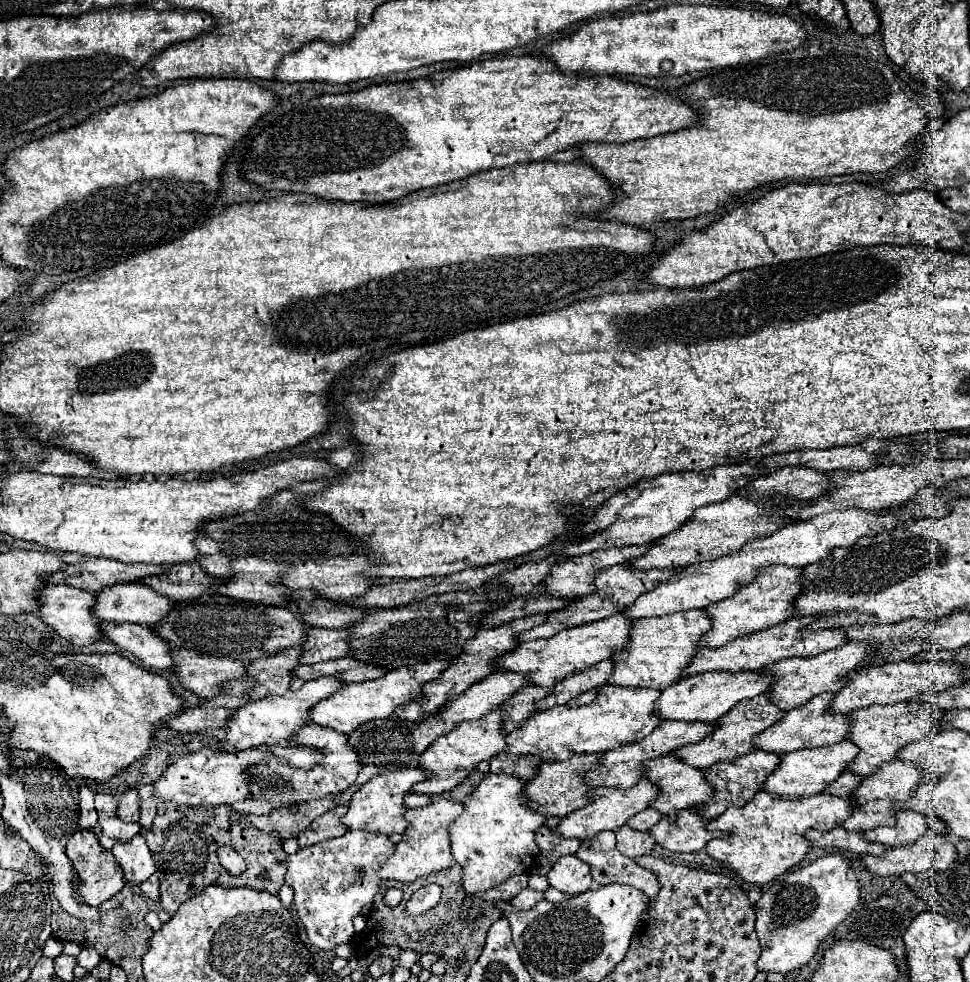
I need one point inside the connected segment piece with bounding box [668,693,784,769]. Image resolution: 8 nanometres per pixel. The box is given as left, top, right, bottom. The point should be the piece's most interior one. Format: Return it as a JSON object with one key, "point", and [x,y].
{"point":[733,734]}

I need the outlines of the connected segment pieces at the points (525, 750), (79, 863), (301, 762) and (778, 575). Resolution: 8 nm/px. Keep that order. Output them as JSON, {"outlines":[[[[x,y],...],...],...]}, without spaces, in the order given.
{"outlines":[[[[604,685],[600,689],[600,695],[596,701],[584,707],[552,707],[544,713],[534,713],[520,725],[520,729],[514,729],[510,735],[506,735],[506,755],[536,755],[542,761],[566,761],[566,757],[572,757],[574,753],[604,753],[608,749],[616,749],[620,745],[640,741],[646,735],[652,733],[652,729],[662,721],[654,715],[654,701],[660,697],[658,689],[632,689],[632,687],[612,687]]],[[[82,829],[76,831],[66,845],[66,855],[72,861],[72,867],[76,871],[76,889],[74,889],[74,897],[90,907],[100,907],[104,901],[108,901],[112,895],[116,895],[122,887],[124,887],[124,873],[118,865],[118,861],[114,859],[114,855],[106,849],[100,847],[98,837],[94,831]]],[[[276,747],[272,753],[286,757],[292,767],[300,767],[300,769],[312,769],[322,755],[316,753],[314,749],[296,749],[296,747]]],[[[770,565],[760,569],[758,577],[752,583],[740,587],[732,597],[712,603],[706,607],[708,617],[712,617],[712,629],[708,637],[704,637],[706,647],[722,647],[728,641],[742,637],[746,633],[754,633],[760,629],[768,629],[792,617],[792,599],[800,593],[800,571],[798,567],[784,567],[784,565]]]]}

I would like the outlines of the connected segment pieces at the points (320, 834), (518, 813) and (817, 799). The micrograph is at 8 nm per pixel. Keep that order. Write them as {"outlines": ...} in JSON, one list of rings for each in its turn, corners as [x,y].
{"outlines":[[[[346,805],[342,807],[334,807],[332,811],[320,815],[318,819],[314,819],[304,831],[298,833],[298,845],[300,847],[308,847],[308,845],[316,845],[320,841],[328,841],[334,837],[340,837],[346,827],[340,823],[340,817],[346,813]]],[[[488,773],[468,795],[468,799],[464,801],[464,811],[460,817],[456,817],[456,821],[452,821],[452,825],[448,827],[450,833],[450,851],[454,855],[454,859],[464,867],[464,891],[468,893],[478,893],[478,891],[486,891],[492,889],[496,885],[500,885],[504,879],[518,875],[518,873],[526,873],[530,871],[530,867],[534,865],[536,857],[538,857],[538,847],[534,843],[534,833],[540,825],[544,825],[546,817],[528,809],[524,803],[526,795],[524,795],[524,787],[526,783],[522,783],[518,777],[512,775],[492,775]]],[[[758,791],[744,807],[730,807],[720,817],[706,823],[710,831],[724,831],[728,837],[712,839],[704,851],[726,865],[732,873],[742,877],[746,883],[756,887],[766,885],[786,873],[790,867],[798,865],[808,849],[812,847],[804,833],[808,829],[828,831],[842,823],[852,813],[852,803],[834,795],[812,795],[804,799],[786,799],[766,791]]]]}

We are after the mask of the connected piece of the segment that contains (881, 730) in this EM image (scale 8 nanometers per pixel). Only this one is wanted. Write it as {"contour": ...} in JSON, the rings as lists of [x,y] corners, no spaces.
{"contour":[[[914,701],[894,703],[894,705],[872,705],[872,707],[852,711],[852,713],[848,713],[848,717],[852,721],[852,727],[850,727],[846,739],[856,743],[860,753],[856,755],[856,761],[852,761],[852,765],[848,765],[846,771],[854,771],[856,775],[862,775],[862,777],[874,773],[880,763],[894,761],[896,751],[902,749],[904,745],[922,739],[930,731],[936,733],[936,729],[940,729],[936,725],[940,711],[932,711],[930,705],[914,703]]]}

